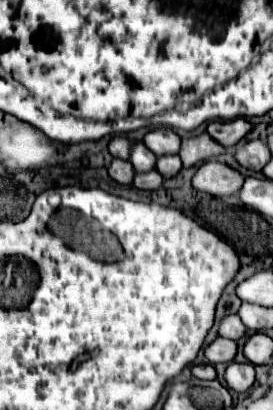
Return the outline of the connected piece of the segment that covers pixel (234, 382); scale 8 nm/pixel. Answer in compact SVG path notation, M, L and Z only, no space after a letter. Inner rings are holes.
M230 362L224 372L224 380L226 380L228 388L232 388L236 392L246 392L254 384L254 366Z

